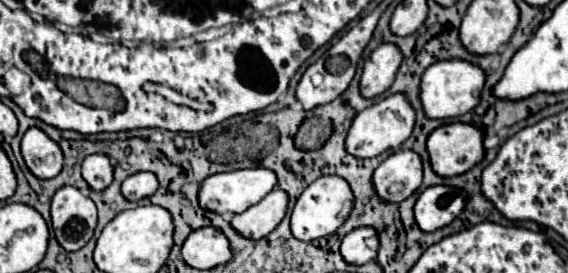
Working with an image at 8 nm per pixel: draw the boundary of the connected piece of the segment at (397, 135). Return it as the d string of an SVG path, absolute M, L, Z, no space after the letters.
M403 93L389 95L389 97L381 99L379 103L363 109L353 119L353 125L351 125L349 133L347 133L345 149L347 149L349 155L353 155L357 159L377 157L387 149L397 149L411 135L413 123L415 123L415 113L413 113L411 105L407 105L407 97L403 97Z

